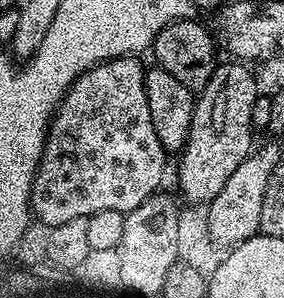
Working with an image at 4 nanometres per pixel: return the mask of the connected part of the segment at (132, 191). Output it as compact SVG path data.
M124 55L95 64L71 84L69 92L57 104L29 194L32 214L36 218L38 215L46 228L58 227L63 225L63 221L71 221L75 217L88 219L95 213L103 213L103 209L128 213L162 190L161 178L165 175L167 152L163 145L159 145L159 137L155 137L151 109L147 109L147 67L137 59L140 58Z

